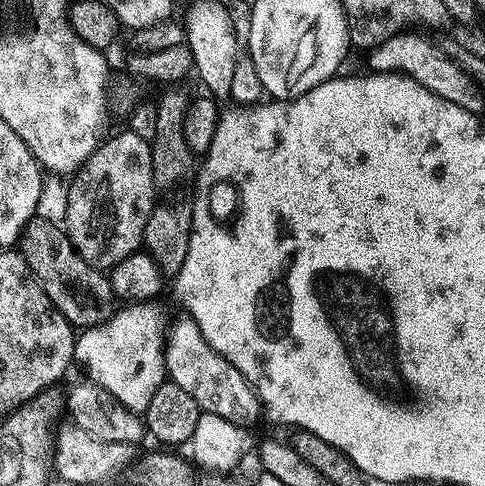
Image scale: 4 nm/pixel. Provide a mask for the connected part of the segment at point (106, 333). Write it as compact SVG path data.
M131 304L116 309L107 321L86 327L75 339L74 361L78 365L80 362L91 373L88 374L90 381L106 388L136 412L146 411L159 386L159 382L151 377L162 375L165 370L163 322L155 315L153 307L151 304Z

